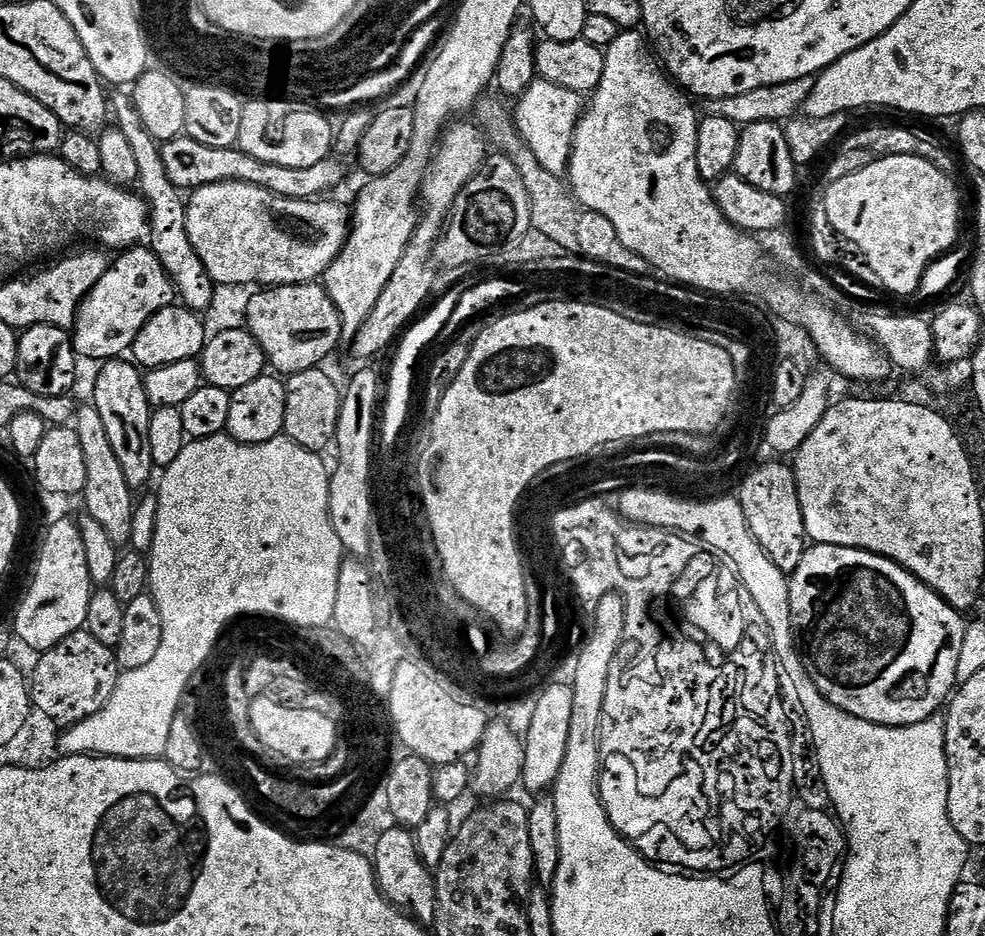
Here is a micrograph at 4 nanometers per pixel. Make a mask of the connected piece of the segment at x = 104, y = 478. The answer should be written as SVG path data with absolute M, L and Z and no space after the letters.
M81 403L74 417L74 427L78 446L82 450L84 463L84 500L83 511L106 532L110 542L116 546L127 545L132 529L132 510L134 507L133 489L126 482L122 468L118 466L118 458L114 458L114 450L110 447L110 438L106 438L106 426L102 423L102 414L98 414L95 404Z

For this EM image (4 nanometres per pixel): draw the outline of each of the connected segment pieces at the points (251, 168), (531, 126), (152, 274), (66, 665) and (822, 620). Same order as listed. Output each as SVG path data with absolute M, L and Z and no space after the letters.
M183 134L175 136L173 140L163 141L160 154L170 182L174 182L174 186L181 190L195 190L207 184L233 180L262 186L262 190L270 190L270 194L278 194L291 200L315 200L331 193L346 177L345 161L340 158L329 158L314 166L274 166L274 162L262 162L246 154L238 146L202 146L202 142L194 142Z
M537 79L518 97L514 104L514 119L526 146L534 150L534 158L546 166L546 170L560 174L567 169L572 153L572 139L576 124L586 107L581 93L554 86L554 82Z
M133 246L121 251L117 256L120 257L117 260L115 257L114 266L109 267L108 272L102 274L102 278L98 278L94 290L90 290L88 297L80 303L76 323L70 332L72 348L77 357L84 359L85 356L88 360L100 360L99 362L123 357L131 349L134 338L138 338L138 330L142 330L142 326L146 326L146 322L150 322L150 318L158 314L158 310L173 307L172 279L166 274L162 262L153 254L151 247Z
M85 628L75 631L35 661L28 680L33 709L46 714L60 728L72 727L104 708L121 671L113 649L103 646Z
M812 544L802 554L798 568L792 572L788 581L788 602L790 604L790 622L792 634L798 645L804 672L810 676L818 690L838 710L846 710L846 714L854 714L854 718L862 718L866 722L874 722L891 728L901 728L911 724L927 722L931 716L937 715L945 707L946 701L951 697L957 687L956 678L957 660L962 646L966 620L961 613L951 608L932 588L913 576L911 572L900 564L887 560L873 552L863 552L860 548L843 548L833 544Z

